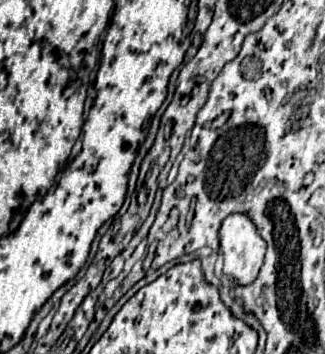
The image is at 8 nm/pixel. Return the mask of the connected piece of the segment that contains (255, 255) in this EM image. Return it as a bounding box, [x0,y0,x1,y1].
[220,212,266,286]

